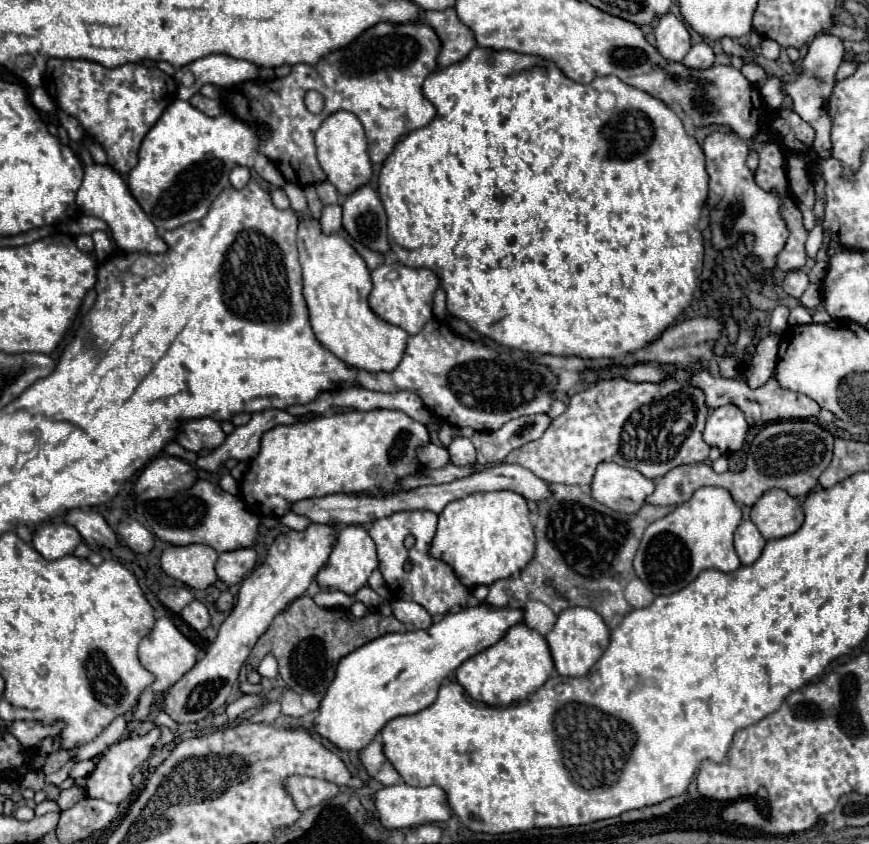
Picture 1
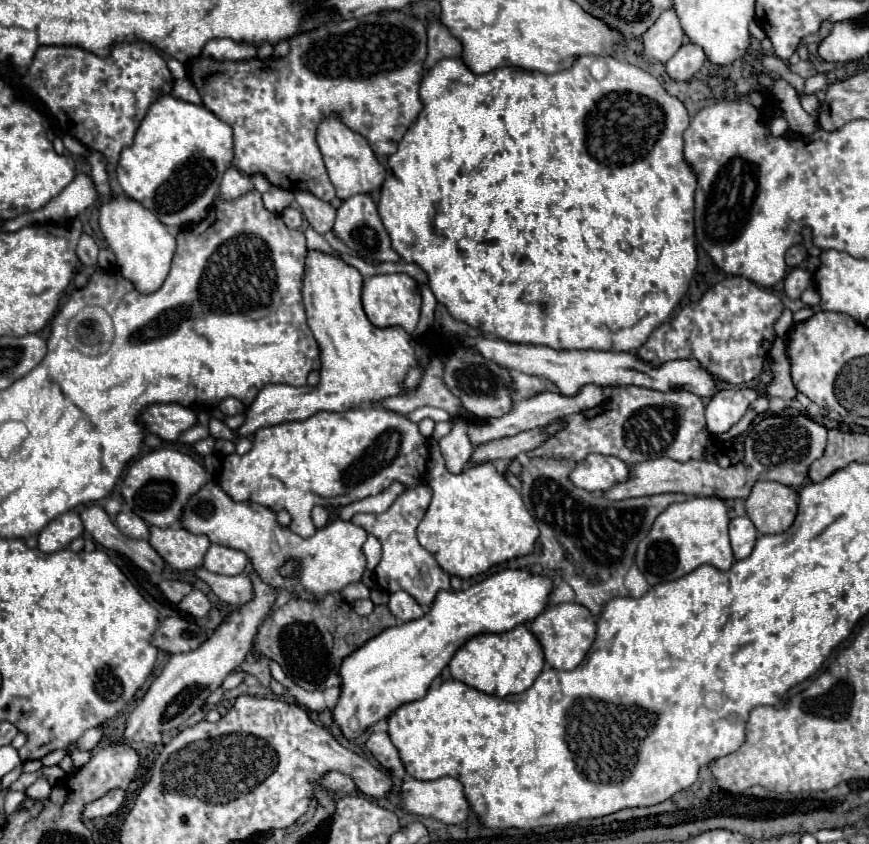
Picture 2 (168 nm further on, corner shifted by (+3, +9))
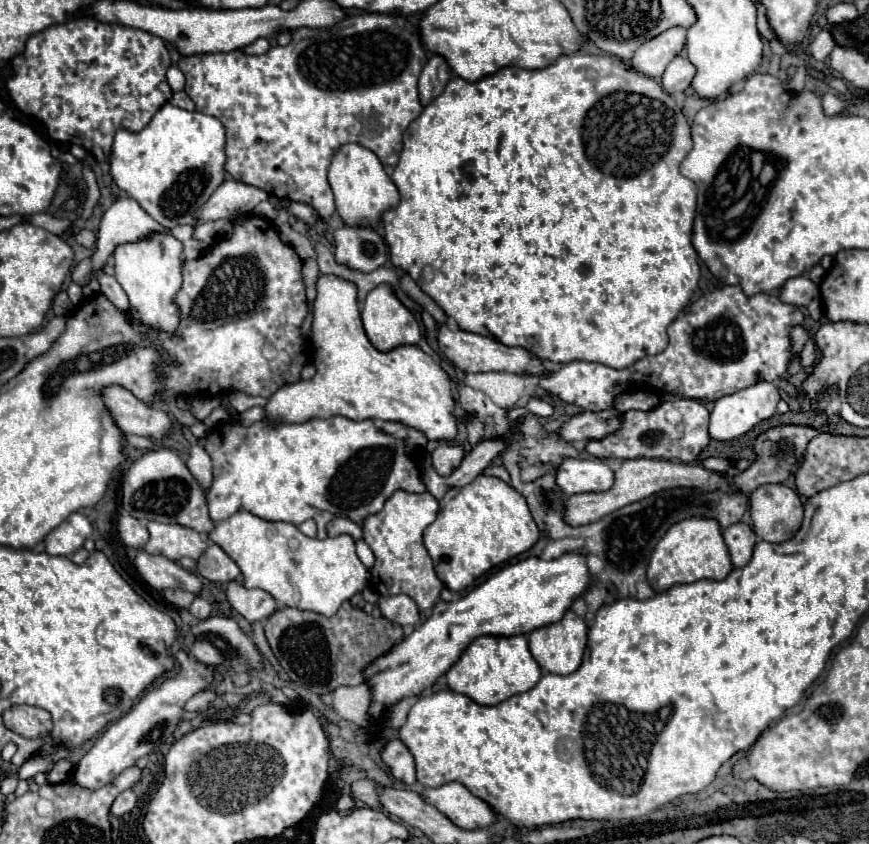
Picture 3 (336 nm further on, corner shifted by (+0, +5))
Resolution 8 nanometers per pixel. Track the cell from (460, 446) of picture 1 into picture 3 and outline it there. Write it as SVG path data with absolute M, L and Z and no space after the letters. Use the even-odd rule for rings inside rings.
M441 442L435 450L433 450L433 468L441 474L441 476L449 476L463 460L465 450L461 444L451 444L451 442Z

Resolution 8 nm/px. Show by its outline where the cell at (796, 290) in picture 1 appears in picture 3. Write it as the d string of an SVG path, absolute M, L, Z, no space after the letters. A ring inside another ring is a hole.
M807 276L789 278L789 282L783 284L779 294L779 298L785 304L793 304L793 306L807 306L817 296L819 296L819 288Z

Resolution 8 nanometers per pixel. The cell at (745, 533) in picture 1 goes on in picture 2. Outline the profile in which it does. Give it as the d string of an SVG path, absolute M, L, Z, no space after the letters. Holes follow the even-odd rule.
M736 516L730 520L728 530L730 530L730 542L732 542L734 558L736 560L746 558L752 552L754 542L758 538L756 526L752 524L752 520L748 516Z

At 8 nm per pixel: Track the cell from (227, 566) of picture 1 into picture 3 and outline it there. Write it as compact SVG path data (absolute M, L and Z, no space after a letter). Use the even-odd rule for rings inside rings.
M211 544L205 550L205 554L197 562L197 570L211 582L231 582L241 574L239 566L217 544Z

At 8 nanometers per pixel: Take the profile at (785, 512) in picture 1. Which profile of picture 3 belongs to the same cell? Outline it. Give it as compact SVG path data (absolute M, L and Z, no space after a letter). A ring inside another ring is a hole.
M765 484L749 494L753 530L761 540L785 542L803 520L803 504L795 490L783 484Z

